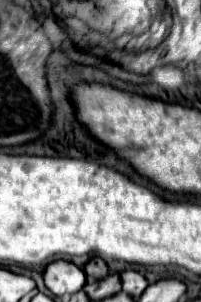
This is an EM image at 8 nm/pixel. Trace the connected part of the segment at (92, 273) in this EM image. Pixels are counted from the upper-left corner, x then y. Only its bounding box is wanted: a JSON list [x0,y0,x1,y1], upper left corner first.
[84,257,110,281]

